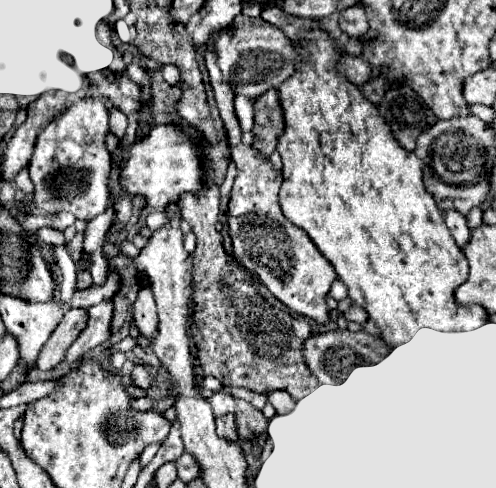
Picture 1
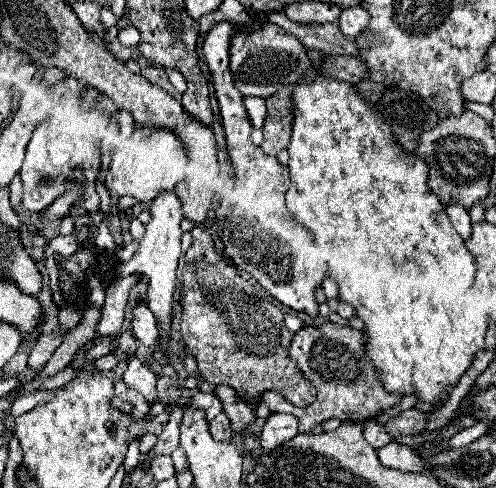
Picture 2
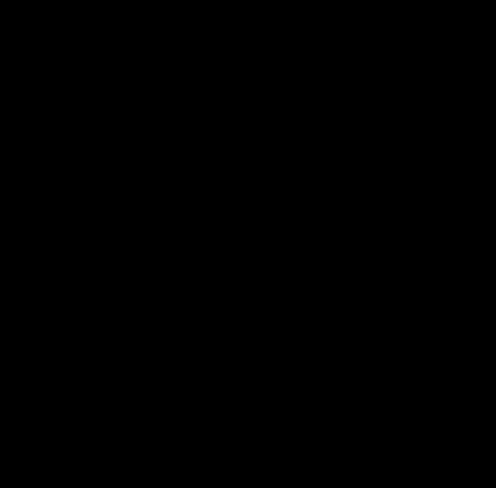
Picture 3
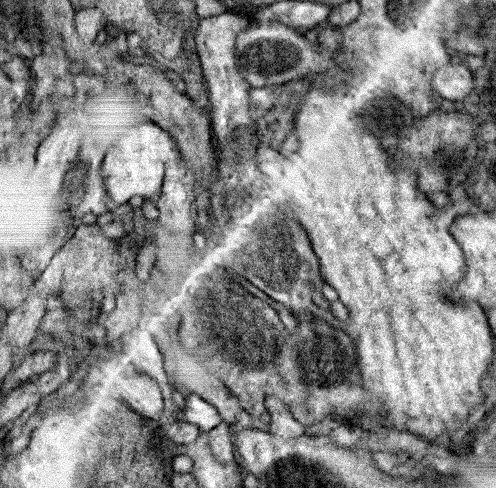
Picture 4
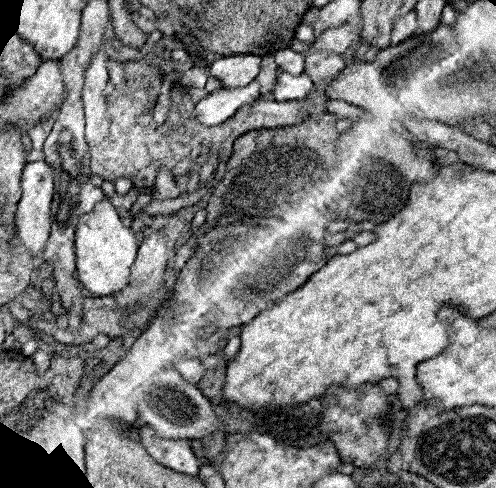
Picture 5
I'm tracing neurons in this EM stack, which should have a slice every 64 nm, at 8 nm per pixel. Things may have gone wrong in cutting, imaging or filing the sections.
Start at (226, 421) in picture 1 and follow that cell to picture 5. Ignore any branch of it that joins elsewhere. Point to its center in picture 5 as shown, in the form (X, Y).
(320, 65)

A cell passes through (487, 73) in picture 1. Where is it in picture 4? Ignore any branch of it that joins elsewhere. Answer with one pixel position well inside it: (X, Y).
(454, 83)

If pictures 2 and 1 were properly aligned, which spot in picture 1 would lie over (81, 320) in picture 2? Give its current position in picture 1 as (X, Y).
(87, 322)

